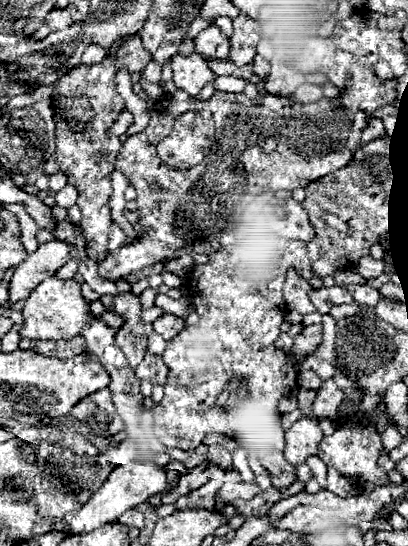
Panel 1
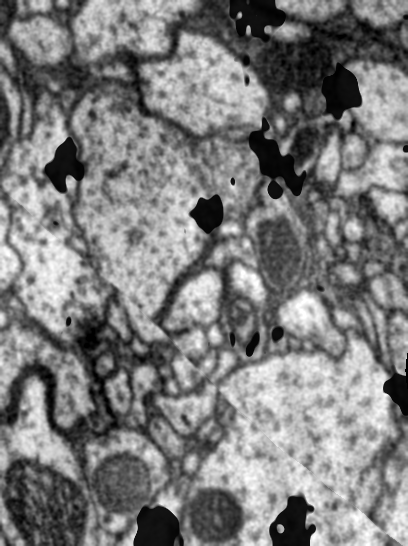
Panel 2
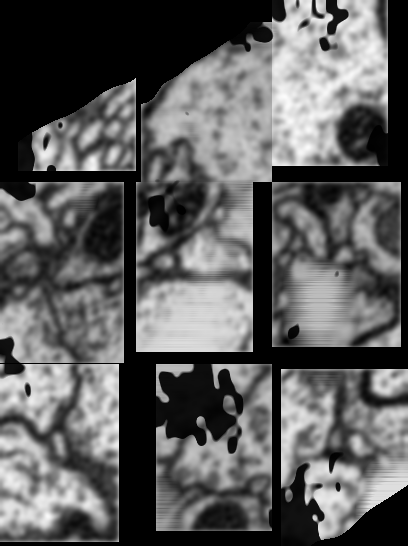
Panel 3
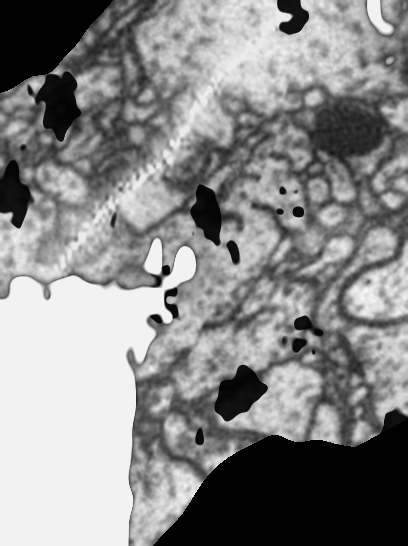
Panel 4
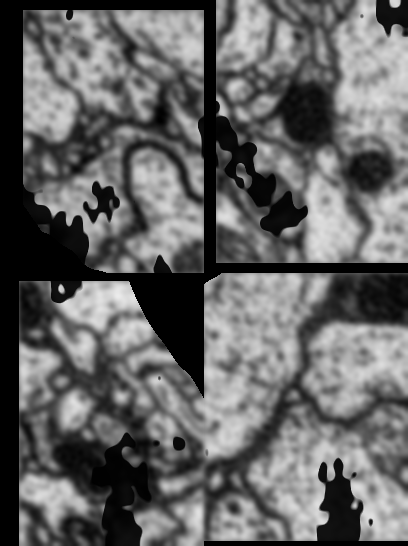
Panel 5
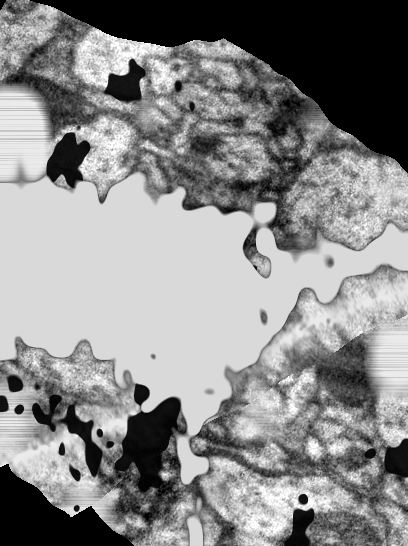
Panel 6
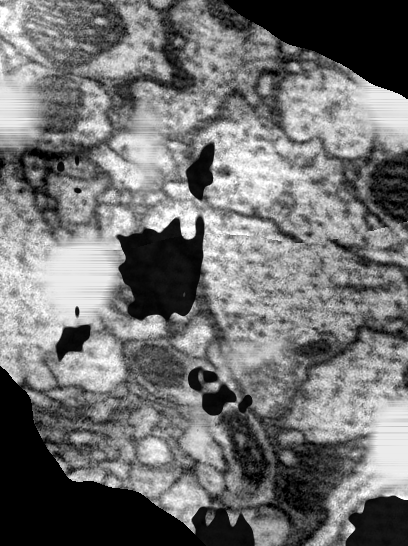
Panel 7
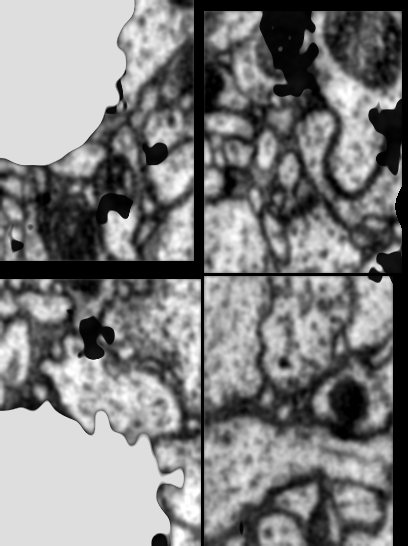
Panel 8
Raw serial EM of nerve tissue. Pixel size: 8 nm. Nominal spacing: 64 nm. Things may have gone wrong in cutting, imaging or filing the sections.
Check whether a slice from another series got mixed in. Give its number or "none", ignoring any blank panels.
1

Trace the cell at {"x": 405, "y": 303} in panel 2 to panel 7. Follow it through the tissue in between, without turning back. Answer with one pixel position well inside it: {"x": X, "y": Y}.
{"x": 78, "y": 439}

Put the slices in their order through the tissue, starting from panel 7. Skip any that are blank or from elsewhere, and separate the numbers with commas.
7, 2, 3, 8, 5, 4, 6

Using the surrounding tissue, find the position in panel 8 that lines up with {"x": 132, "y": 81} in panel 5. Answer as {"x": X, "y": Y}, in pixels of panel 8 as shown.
{"x": 306, "y": 249}

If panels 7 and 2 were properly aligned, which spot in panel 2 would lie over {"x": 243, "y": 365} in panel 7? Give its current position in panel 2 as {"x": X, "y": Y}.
{"x": 236, "y": 195}

